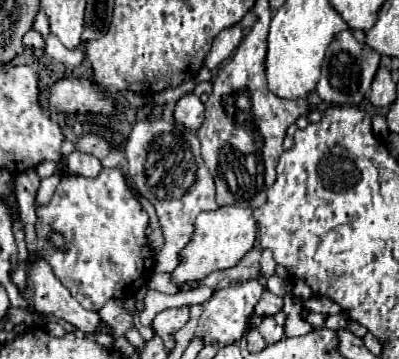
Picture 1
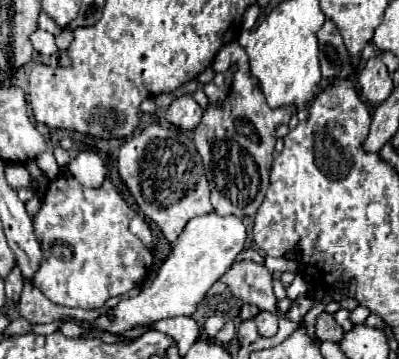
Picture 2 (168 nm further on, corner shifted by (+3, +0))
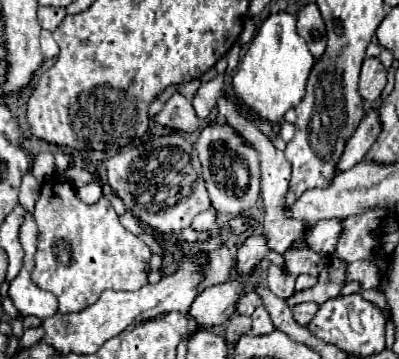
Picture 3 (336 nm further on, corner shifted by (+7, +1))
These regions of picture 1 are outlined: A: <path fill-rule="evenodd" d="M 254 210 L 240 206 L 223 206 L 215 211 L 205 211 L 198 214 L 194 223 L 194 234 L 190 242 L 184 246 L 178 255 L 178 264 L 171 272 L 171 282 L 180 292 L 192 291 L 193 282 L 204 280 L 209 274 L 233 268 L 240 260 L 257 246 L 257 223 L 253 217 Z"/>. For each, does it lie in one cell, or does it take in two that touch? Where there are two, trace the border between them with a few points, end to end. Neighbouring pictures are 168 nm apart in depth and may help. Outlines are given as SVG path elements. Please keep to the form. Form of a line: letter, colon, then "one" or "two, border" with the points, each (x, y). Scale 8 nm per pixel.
A: one

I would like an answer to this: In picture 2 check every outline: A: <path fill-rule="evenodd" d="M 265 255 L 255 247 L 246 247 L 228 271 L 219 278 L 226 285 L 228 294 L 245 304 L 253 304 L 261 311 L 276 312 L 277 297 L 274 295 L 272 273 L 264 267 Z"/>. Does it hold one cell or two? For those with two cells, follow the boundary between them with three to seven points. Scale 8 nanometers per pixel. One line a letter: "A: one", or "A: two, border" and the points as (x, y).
A: two, border (235, 261), (251, 259), (263, 264)

